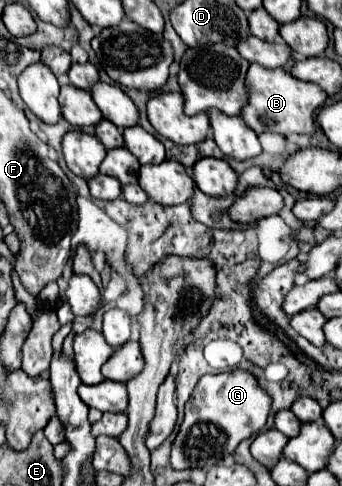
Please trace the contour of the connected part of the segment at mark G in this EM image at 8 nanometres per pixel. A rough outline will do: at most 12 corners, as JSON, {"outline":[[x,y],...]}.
{"outline":[[253,374],[203,376],[171,450],[207,470],[265,426]]}

